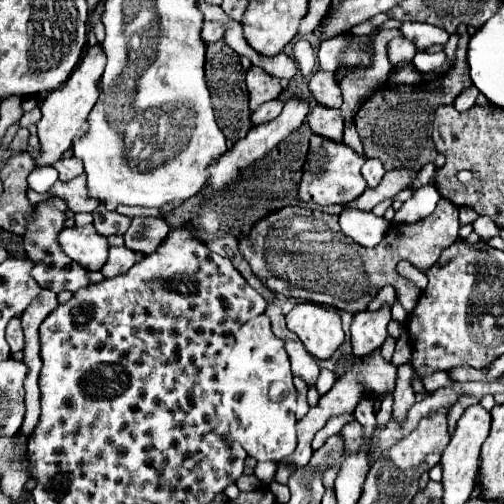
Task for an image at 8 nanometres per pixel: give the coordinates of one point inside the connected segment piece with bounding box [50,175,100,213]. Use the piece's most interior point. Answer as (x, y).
(74, 193)

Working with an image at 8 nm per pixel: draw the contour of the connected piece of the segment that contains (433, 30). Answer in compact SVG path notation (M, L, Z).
M402 23L400 29L402 29L404 37L414 41L418 51L426 51L434 43L444 45L448 41L448 33L444 29L428 25L428 23Z

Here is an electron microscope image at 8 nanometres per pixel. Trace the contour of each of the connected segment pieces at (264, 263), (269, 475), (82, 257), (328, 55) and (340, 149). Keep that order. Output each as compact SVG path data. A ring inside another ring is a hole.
M440 199L438 207L426 219L416 223L398 223L392 225L384 235L382 243L376 249L342 249L348 243L348 237L340 233L336 223L336 215L326 215L320 211L310 211L304 207L286 207L276 211L254 225L248 237L240 239L240 251L244 259L250 263L252 271L262 279L266 287L274 293L292 295L298 299L306 299L306 291L312 289L316 279L316 301L322 305L330 305L338 311L346 311L350 315L358 311L366 311L368 303L374 299L376 289L380 291L386 285L396 289L396 299L402 303L406 313L412 313L420 289L412 285L408 279L396 273L396 265L400 261L410 261L416 269L426 273L440 257L440 253L450 247L458 239L458 207L450 201ZM300 217L312 217L326 223L322 239L314 241L314 235L302 235Z
M264 461L264 463L258 463L256 465L254 475L268 485L268 483L274 481L274 471L276 471L276 463L274 461Z
M94 225L82 227L68 227L58 237L60 247L66 255L74 261L82 263L82 267L90 271L100 271L108 257L108 241L106 237L98 235Z
M342 35L330 41L324 41L318 49L318 69L324 71L336 71L338 59L342 57L344 49L350 45L350 35Z
M314 135L310 141L310 151L304 165L304 177L298 191L300 201L304 205L318 205L318 207L354 201L358 195L366 191L366 181L360 173L362 165L364 165L364 157L358 157L348 145L334 143L330 139Z

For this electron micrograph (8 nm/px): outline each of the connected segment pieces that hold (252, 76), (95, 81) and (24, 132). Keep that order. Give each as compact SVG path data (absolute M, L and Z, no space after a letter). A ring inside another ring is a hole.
M252 67L248 71L248 75L246 75L246 87L248 87L248 93L250 93L250 111L252 113L262 103L276 99L282 93L280 81L278 79L272 79L264 71L260 71L258 67Z
M94 45L92 49L88 49L88 53L80 61L80 65L70 75L70 79L62 87L58 87L56 91L48 93L48 97L42 101L42 107L40 107L42 119L36 125L40 149L38 149L36 157L32 155L36 167L54 165L72 147L72 139L84 135L84 131L88 129L86 115L92 111L92 107L100 95L100 77L102 77L104 65L106 65L106 55L102 53L100 45Z
M18 129L14 141L12 141L8 147L10 147L14 153L24 153L24 151L28 151L28 137L30 137L28 129Z

